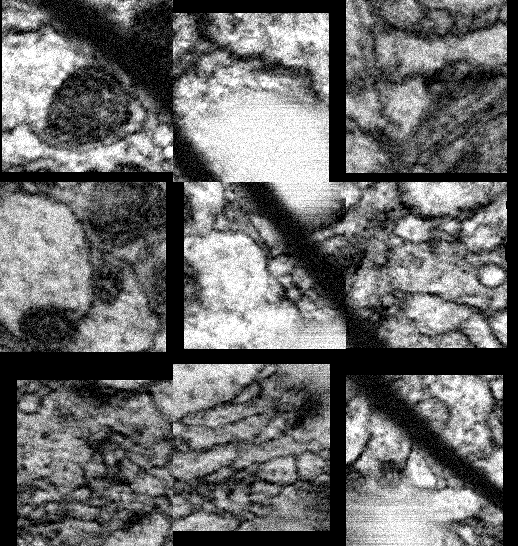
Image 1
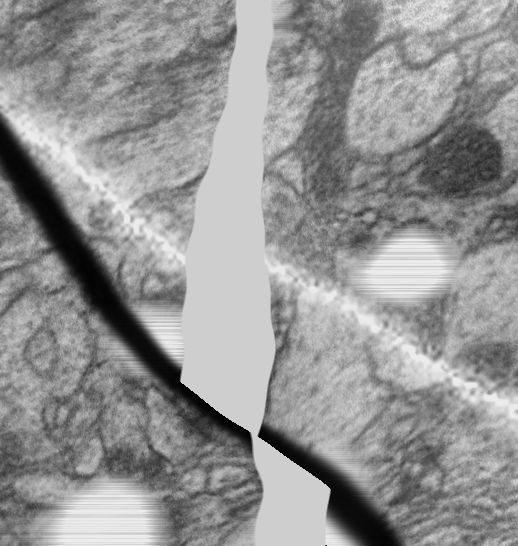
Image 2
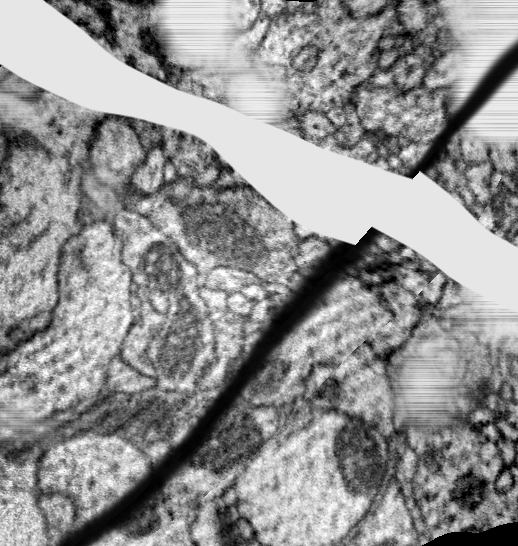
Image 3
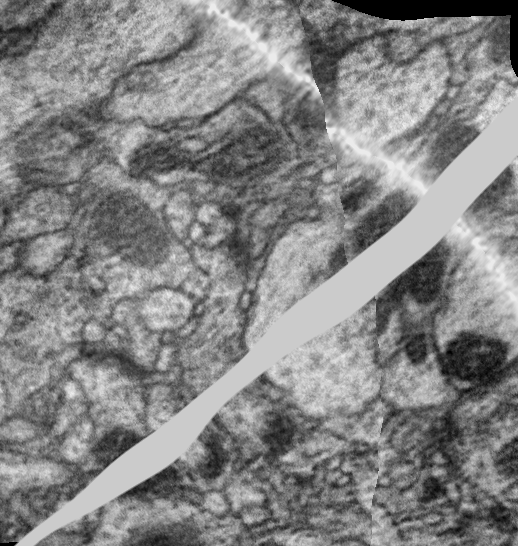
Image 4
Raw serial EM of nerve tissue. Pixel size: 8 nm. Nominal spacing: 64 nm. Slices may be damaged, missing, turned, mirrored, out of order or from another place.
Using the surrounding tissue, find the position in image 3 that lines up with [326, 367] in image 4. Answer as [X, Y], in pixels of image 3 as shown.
[329, 315]

